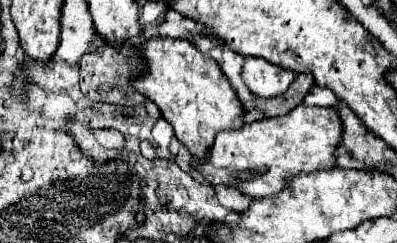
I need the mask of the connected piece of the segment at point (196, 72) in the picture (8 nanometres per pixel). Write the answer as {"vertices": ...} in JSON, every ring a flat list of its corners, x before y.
{"vertices":[[152,37,144,47,138,47,138,53,146,61,146,73,140,75,132,87,160,107,162,117,174,127,178,141,184,143,194,157,204,157,216,133,242,127,244,107,230,87,230,81,218,63,188,39]]}

